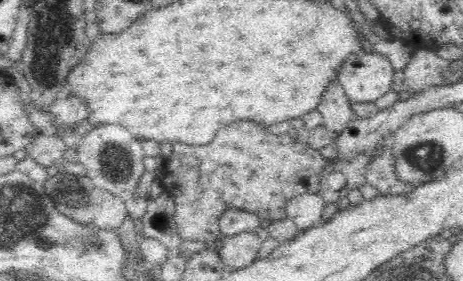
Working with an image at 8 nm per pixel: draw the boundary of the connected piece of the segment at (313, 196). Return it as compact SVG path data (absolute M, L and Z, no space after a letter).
M311 192L299 194L287 200L286 218L293 221L298 231L303 232L321 222L324 208L319 194Z

